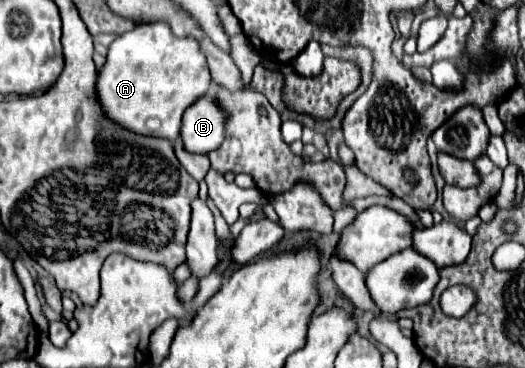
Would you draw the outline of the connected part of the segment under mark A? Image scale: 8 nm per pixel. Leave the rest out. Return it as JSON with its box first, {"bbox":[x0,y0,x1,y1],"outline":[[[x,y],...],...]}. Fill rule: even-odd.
{"bbox":[96,22,210,142],"outline":[[[166,22],[142,24],[118,36],[104,66],[98,70],[96,98],[108,120],[138,132],[174,142],[180,136],[180,118],[210,88],[210,72],[194,38],[176,38]]]}

